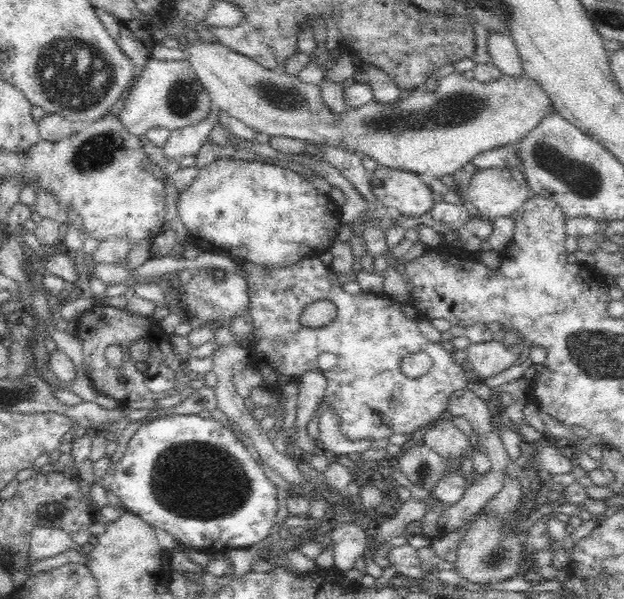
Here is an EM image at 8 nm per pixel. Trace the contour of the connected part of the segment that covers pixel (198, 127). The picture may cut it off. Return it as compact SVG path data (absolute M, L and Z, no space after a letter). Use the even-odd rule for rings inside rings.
M212 103L208 116L201 118L196 124L172 131L167 142L162 147L167 161L174 163L175 159L185 156L194 156L199 148L209 139L209 132L218 123L217 114L220 107Z

